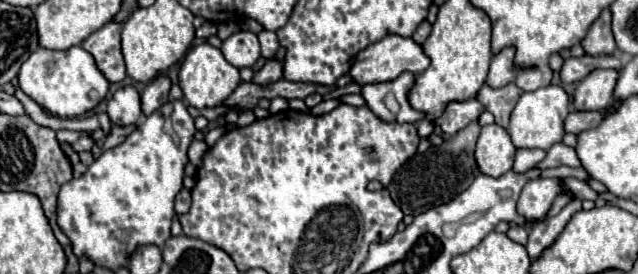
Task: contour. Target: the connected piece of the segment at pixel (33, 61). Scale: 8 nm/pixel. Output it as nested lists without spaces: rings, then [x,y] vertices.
[[[71,46],[63,52],[37,48],[21,66],[19,86],[43,110],[59,118],[77,118],[91,112],[109,92],[109,80],[97,68],[95,58],[81,46]]]

